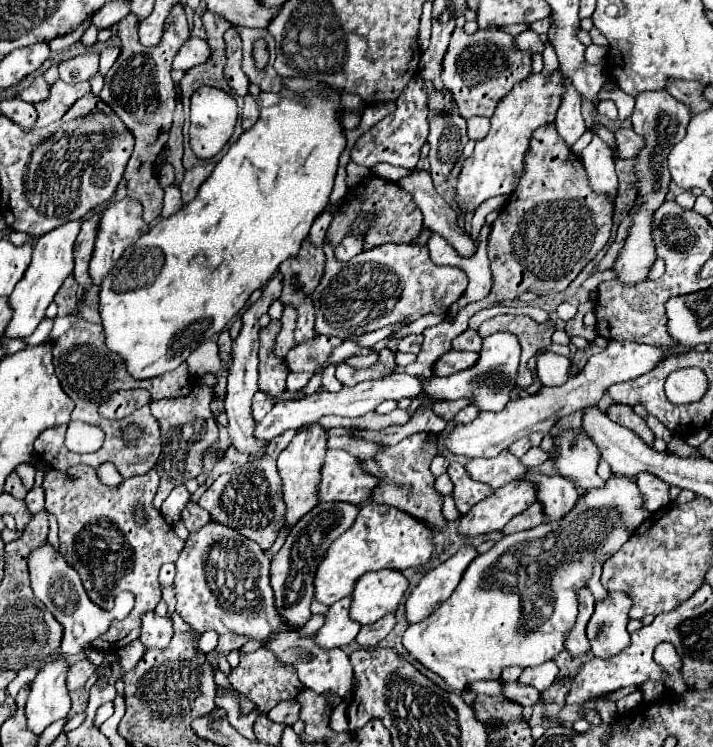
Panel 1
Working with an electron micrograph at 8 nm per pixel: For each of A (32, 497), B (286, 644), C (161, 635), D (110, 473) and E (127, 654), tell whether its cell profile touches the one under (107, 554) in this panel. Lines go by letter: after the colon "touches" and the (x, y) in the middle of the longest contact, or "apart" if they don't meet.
A: touches (44, 496)
B: touches (180, 551)
C: touches (141, 622)
D: touches (103, 482)
E: touches (126, 644)

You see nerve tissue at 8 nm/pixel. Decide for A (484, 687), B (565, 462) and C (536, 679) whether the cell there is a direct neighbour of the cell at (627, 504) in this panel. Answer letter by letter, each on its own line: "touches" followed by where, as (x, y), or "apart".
A: touches (483, 680)
B: touches (596, 487)
C: touches (538, 664)

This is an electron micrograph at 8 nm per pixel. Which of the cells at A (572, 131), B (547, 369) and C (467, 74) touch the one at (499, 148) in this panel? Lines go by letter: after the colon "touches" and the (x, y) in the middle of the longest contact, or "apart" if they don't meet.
A: touches (561, 100)
B: apart
C: touches (508, 93)

